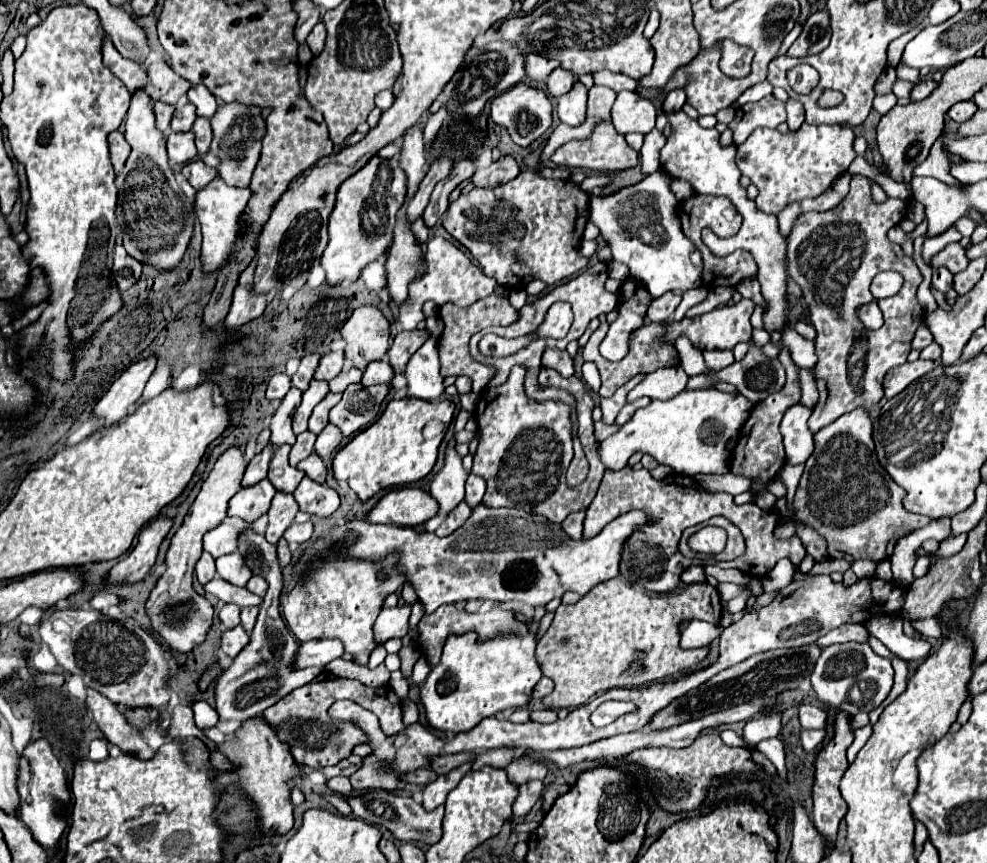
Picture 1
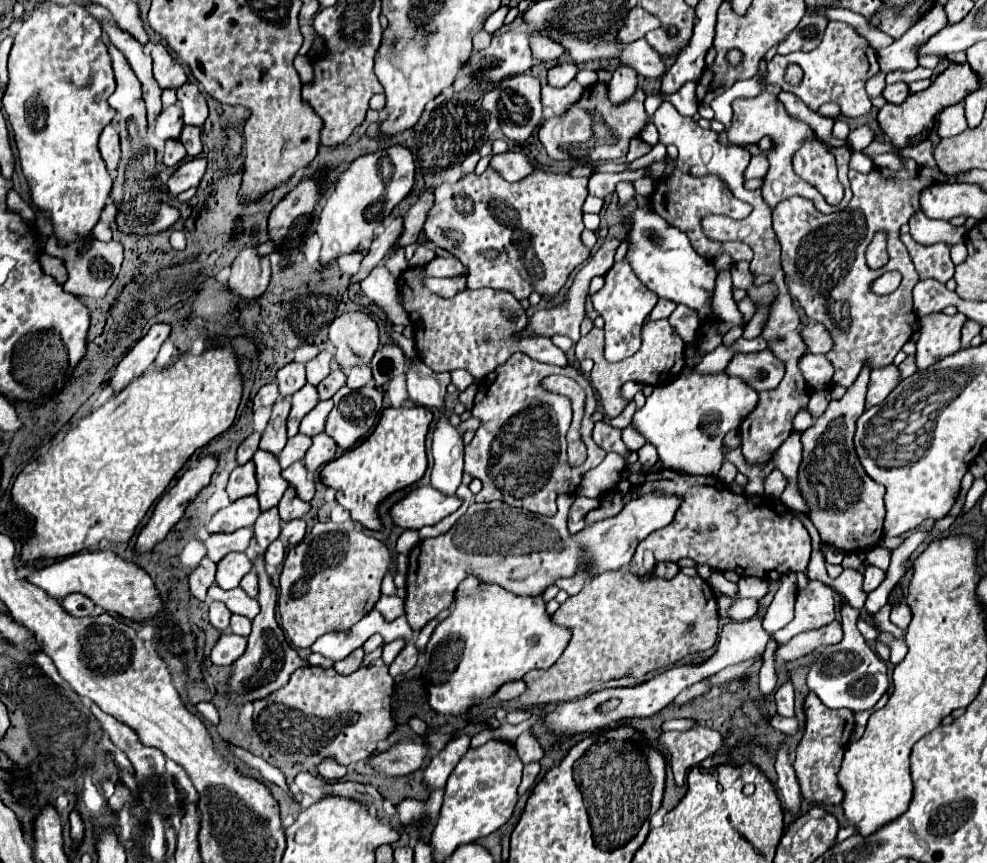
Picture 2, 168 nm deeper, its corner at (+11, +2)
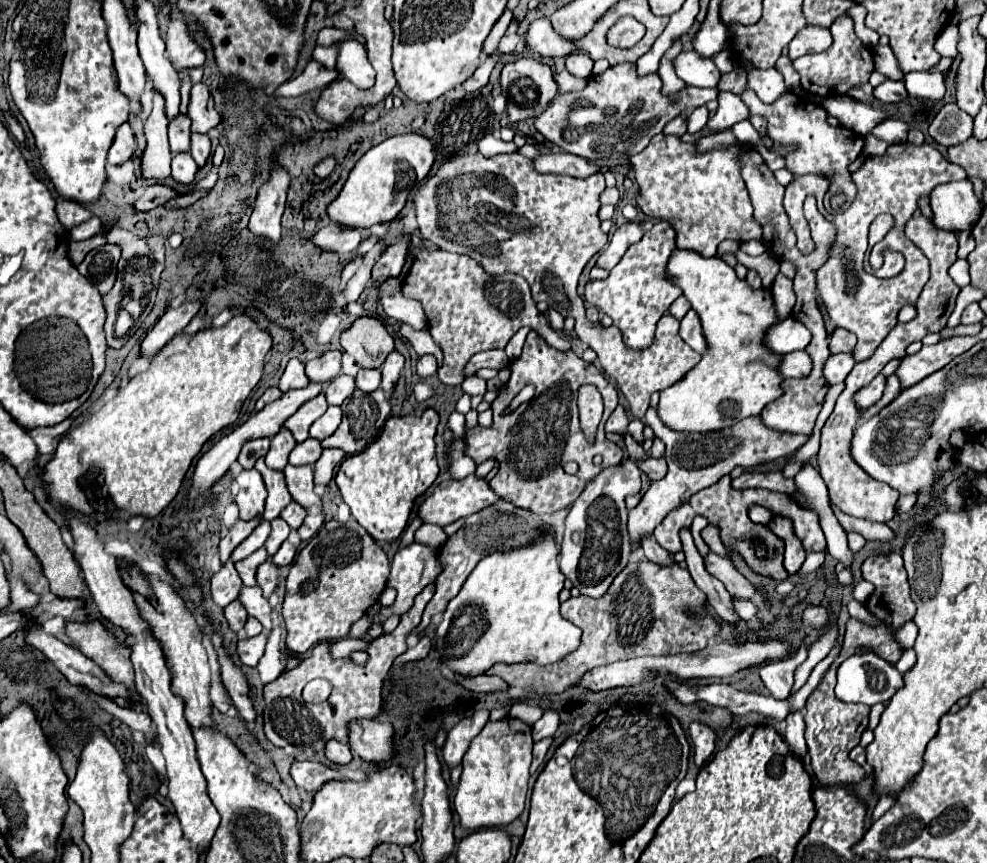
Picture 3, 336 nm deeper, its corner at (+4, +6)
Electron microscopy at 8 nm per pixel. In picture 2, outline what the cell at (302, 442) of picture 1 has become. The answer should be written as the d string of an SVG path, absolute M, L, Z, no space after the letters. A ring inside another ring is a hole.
M298 433L298 435L292 437L292 439L288 439L286 447L282 449L282 453L280 453L280 457L278 457L280 467L286 469L288 465L292 465L292 463L296 463L296 461L302 461L304 455L306 455L306 451L310 449L310 445L312 445L312 439L306 437L306 435L302 435L302 433Z

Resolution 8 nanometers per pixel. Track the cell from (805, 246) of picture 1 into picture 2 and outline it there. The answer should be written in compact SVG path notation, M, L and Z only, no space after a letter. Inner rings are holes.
M906 159L904 167L898 171L878 169L878 167L874 167L868 175L858 173L858 171L850 171L854 197L852 197L846 211L822 215L810 199L804 199L798 195L788 197L774 207L774 231L776 231L776 237L782 245L782 267L786 273L786 283L788 283L790 295L804 307L806 315L812 321L822 323L830 331L830 335L834 337L834 343L836 343L834 349L826 355L836 369L832 383L842 385L842 387L850 387L866 363L870 363L872 367L890 365L894 355L912 337L914 329L908 325L908 321L916 319L916 315L912 311L912 289L918 283L918 273L914 269L910 255L906 253L906 247L900 241L898 231L900 231L902 223L908 223L910 217L920 211L920 193L936 183L944 183L946 179L948 177L938 167L922 167L914 159ZM878 229L888 231L890 261L882 269L872 271L864 263L866 261L864 251L866 251L874 231L878 231ZM886 271L898 271L902 275L900 287L890 295L872 293L872 289L870 289L872 281L878 279Z

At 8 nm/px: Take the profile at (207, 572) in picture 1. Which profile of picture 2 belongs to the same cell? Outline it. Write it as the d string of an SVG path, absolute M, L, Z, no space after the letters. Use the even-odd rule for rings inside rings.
M202 559L202 563L190 575L190 591L196 599L206 601L208 587L216 581L216 563L210 559Z

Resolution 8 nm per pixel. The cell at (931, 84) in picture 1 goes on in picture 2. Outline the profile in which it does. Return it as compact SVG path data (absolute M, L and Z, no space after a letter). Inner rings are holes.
M896 83L896 85L886 85L886 89L882 91L882 97L888 101L888 103L902 103L906 97L908 97L908 87L906 83Z

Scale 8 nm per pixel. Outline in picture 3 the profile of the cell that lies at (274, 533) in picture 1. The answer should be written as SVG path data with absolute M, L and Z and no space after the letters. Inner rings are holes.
M277 517L277 519L273 519L271 521L271 535L269 535L269 539L265 541L265 549L267 549L267 553L269 553L269 557L281 547L281 543L289 537L289 525L281 519L281 517Z

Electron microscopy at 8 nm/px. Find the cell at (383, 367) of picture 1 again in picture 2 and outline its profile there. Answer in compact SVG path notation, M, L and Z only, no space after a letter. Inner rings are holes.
M358 365L350 371L348 375L348 387L350 389L360 389L372 381L372 371L368 365Z

